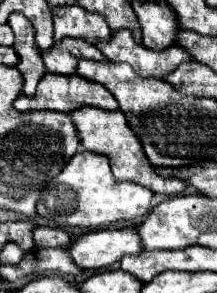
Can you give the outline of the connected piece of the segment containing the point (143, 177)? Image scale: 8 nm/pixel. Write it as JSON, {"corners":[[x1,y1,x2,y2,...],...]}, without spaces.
{"corners":[[79,107,79,111,71,111,71,119,75,123,81,147,87,149,87,151,105,155,111,163,111,171,113,171,115,179,143,185,143,187,151,189,153,193,167,191,163,195,177,195,177,193,185,191,185,183,181,183,179,179,173,179,173,177,165,179,165,177,159,177,153,171,153,165,147,161,139,139,129,129,129,125,127,125,121,111,103,111,99,107]]}

